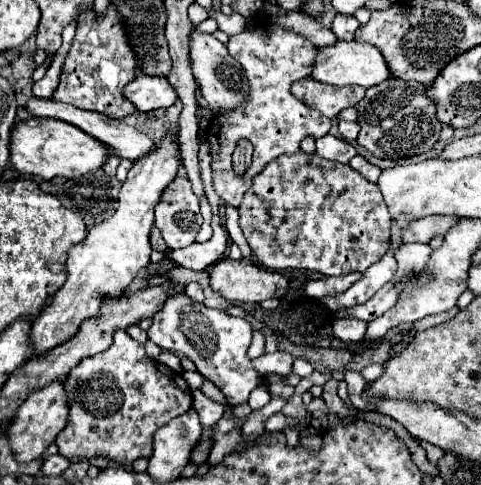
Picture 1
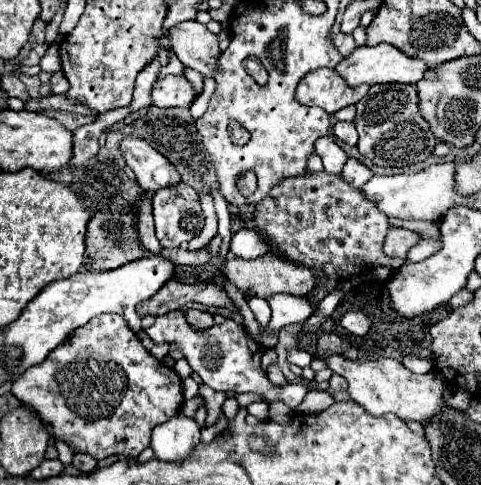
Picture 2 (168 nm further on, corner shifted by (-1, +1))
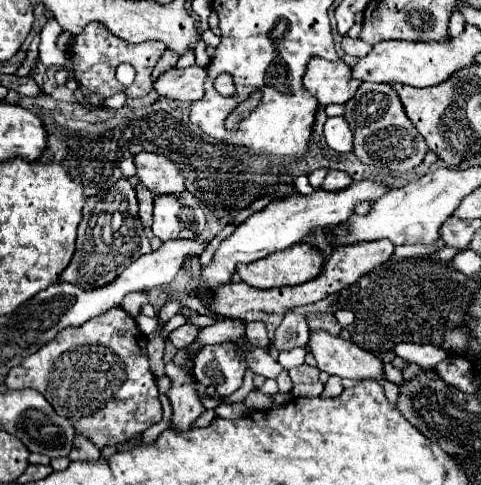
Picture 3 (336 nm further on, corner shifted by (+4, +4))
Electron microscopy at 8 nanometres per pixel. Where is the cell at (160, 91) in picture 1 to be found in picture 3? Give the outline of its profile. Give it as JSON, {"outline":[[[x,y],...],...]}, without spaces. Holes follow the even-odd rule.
{"outline":[[[192,65],[186,69],[170,69],[154,83],[154,89],[162,99],[180,99],[180,101],[198,101],[204,97],[206,67]]]}

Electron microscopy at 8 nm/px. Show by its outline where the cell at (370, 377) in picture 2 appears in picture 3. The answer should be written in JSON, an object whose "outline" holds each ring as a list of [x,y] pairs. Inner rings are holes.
{"outline":[[[310,331],[308,347],[318,369],[328,375],[352,381],[382,379],[382,361],[352,341],[328,331]]]}

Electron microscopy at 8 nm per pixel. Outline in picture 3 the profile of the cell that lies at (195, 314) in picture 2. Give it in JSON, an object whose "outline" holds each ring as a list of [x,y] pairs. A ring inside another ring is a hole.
{"outline":[[[186,323],[186,325],[178,327],[176,331],[172,331],[172,333],[168,335],[168,341],[170,341],[176,349],[184,349],[184,347],[188,347],[188,345],[196,339],[198,331],[200,331],[200,327]]]}

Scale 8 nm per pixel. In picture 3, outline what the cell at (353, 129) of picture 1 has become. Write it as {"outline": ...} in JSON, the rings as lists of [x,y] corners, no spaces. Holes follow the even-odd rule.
{"outline":[[[328,117],[328,121],[324,123],[324,139],[328,147],[338,153],[352,151],[352,131],[344,117]]]}

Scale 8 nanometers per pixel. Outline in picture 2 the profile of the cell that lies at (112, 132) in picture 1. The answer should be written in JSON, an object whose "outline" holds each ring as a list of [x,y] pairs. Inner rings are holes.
{"outline":[[[125,136],[119,148],[127,166],[135,172],[137,182],[145,192],[157,192],[159,188],[167,188],[179,182],[179,174],[171,162],[153,150],[143,138]]]}

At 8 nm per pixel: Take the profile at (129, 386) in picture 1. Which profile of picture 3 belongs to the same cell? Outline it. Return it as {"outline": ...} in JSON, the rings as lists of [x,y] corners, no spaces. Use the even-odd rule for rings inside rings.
{"outline":[[[114,307],[96,319],[80,327],[62,329],[56,339],[48,341],[40,351],[28,355],[18,367],[14,367],[6,379],[8,389],[36,389],[42,393],[48,403],[60,413],[68,417],[74,429],[88,439],[92,439],[100,449],[108,445],[122,445],[132,437],[142,435],[148,427],[162,419],[162,405],[158,399],[158,387],[154,383],[154,375],[148,365],[146,353],[148,337],[136,327],[134,317],[130,317],[122,307]]]}

